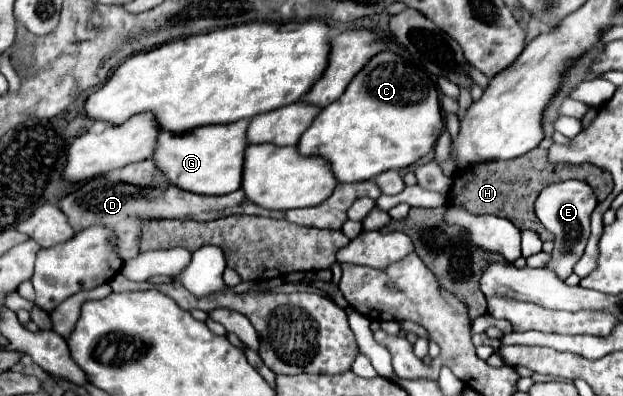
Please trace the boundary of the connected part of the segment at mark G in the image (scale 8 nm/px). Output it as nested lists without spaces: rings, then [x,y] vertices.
[[[239,120],[221,126],[203,126],[201,130],[193,130],[193,134],[185,134],[185,138],[177,138],[177,134],[159,134],[151,160],[155,162],[155,168],[169,180],[171,186],[205,196],[229,194],[241,188],[239,184],[243,150],[247,148],[245,146],[247,124],[249,120]]]

